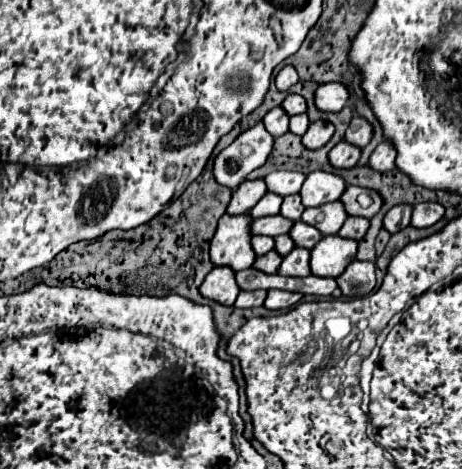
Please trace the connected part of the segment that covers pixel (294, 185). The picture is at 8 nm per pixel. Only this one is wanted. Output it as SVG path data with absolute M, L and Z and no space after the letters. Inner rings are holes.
M273 171L265 177L267 191L281 197L295 195L301 189L303 181L305 181L305 175L299 171Z

